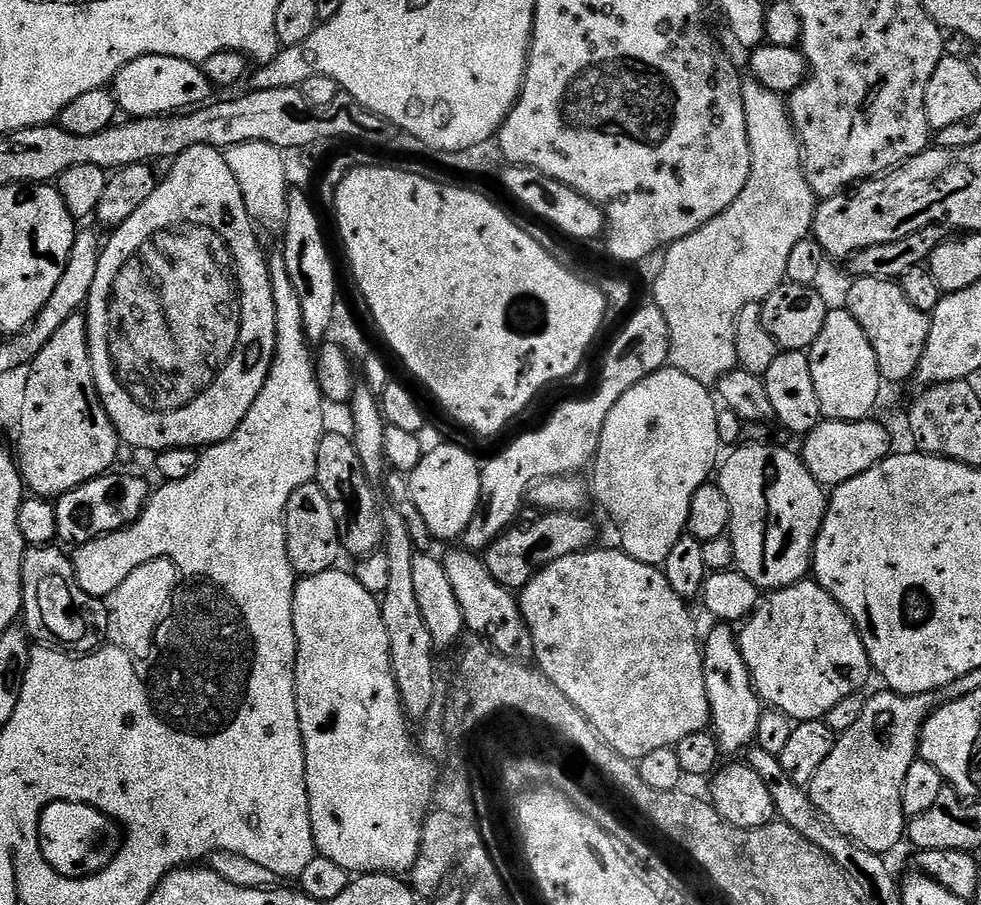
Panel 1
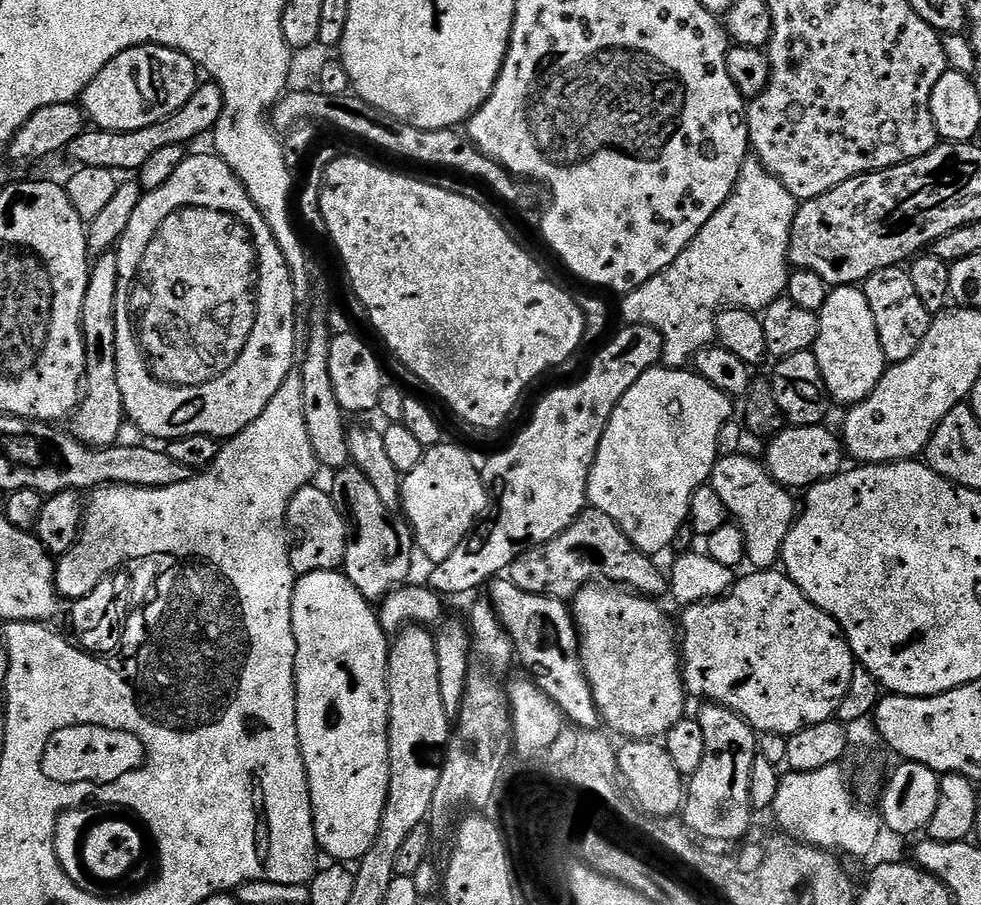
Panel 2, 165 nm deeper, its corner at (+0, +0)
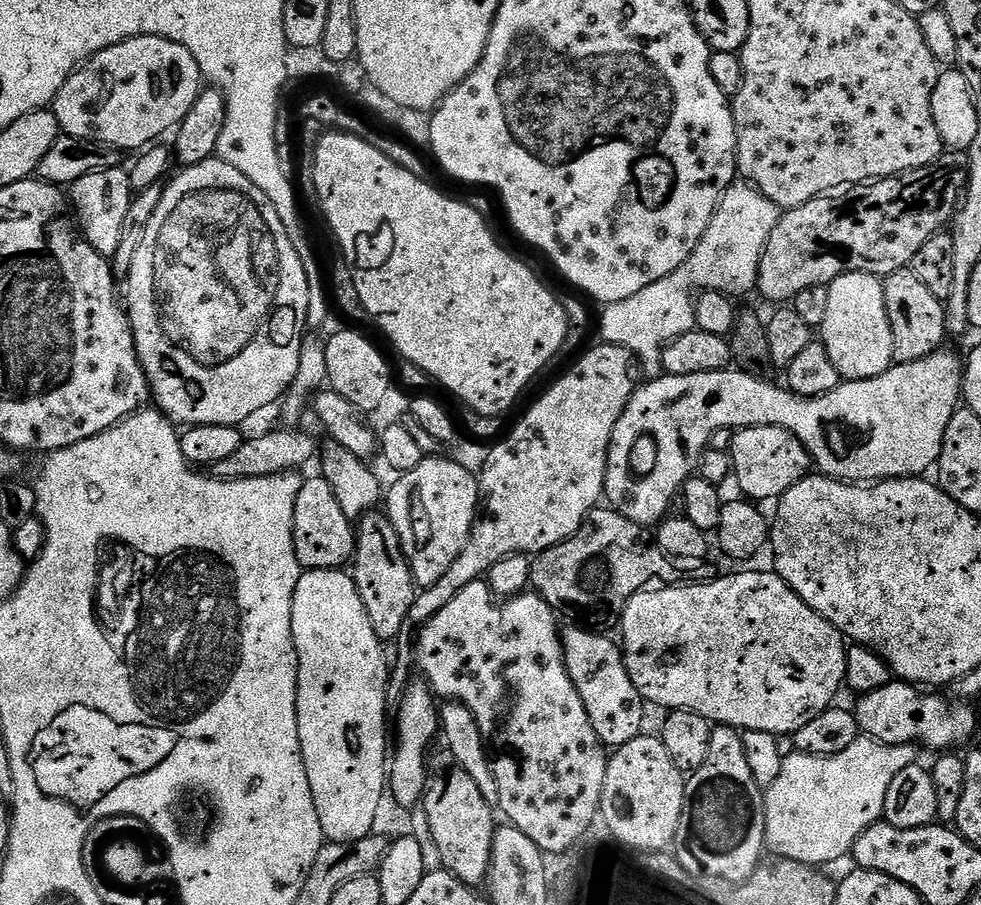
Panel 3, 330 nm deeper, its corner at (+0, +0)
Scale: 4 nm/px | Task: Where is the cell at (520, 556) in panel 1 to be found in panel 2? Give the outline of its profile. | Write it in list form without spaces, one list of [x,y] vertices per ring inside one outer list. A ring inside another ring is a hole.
[[[591,506],[585,507],[580,516],[568,527],[545,544],[534,546],[509,566],[506,576],[518,586],[518,590],[526,590],[526,594],[549,596],[568,602],[575,597],[581,588],[596,582],[611,582],[616,586],[627,586],[641,596],[660,598],[670,588],[667,575],[660,573],[649,553],[638,550],[630,538],[610,518],[610,514],[602,514],[602,510]]]

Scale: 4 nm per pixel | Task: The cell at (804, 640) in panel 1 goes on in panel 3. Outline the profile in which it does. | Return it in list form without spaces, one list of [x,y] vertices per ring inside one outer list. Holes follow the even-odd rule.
[[[775,570],[768,572],[736,572],[733,576],[717,575],[709,579],[708,584],[687,584],[679,586],[653,586],[645,591],[634,594],[624,603],[624,610],[620,614],[618,629],[618,644],[622,649],[624,670],[628,673],[630,682],[642,694],[642,698],[649,705],[657,704],[663,710],[683,710],[686,712],[697,712],[704,716],[713,725],[725,728],[735,728],[741,733],[762,730],[775,736],[792,736],[806,722],[814,722],[818,714],[822,714],[827,708],[833,707],[836,695],[840,688],[845,687],[846,658],[848,648],[845,637],[826,618],[822,618],[798,594],[780,577]]]

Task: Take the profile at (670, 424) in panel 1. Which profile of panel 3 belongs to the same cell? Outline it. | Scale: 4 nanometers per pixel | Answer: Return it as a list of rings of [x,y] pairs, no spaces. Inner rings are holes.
[[[941,350],[918,362],[893,363],[881,376],[869,380],[842,382],[825,396],[800,396],[787,387],[779,388],[770,382],[748,372],[725,370],[685,376],[661,374],[657,380],[641,383],[630,398],[622,418],[618,418],[618,426],[614,426],[612,431],[604,479],[607,503],[630,518],[630,522],[641,526],[659,525],[671,513],[668,511],[672,508],[672,499],[681,495],[684,483],[691,480],[697,471],[700,458],[709,451],[714,434],[723,428],[784,428],[800,439],[813,465],[833,480],[879,482],[900,480],[904,476],[923,477],[935,469],[936,459],[942,454],[946,426],[950,426],[950,418],[954,418],[961,403],[964,365],[961,357]]]

